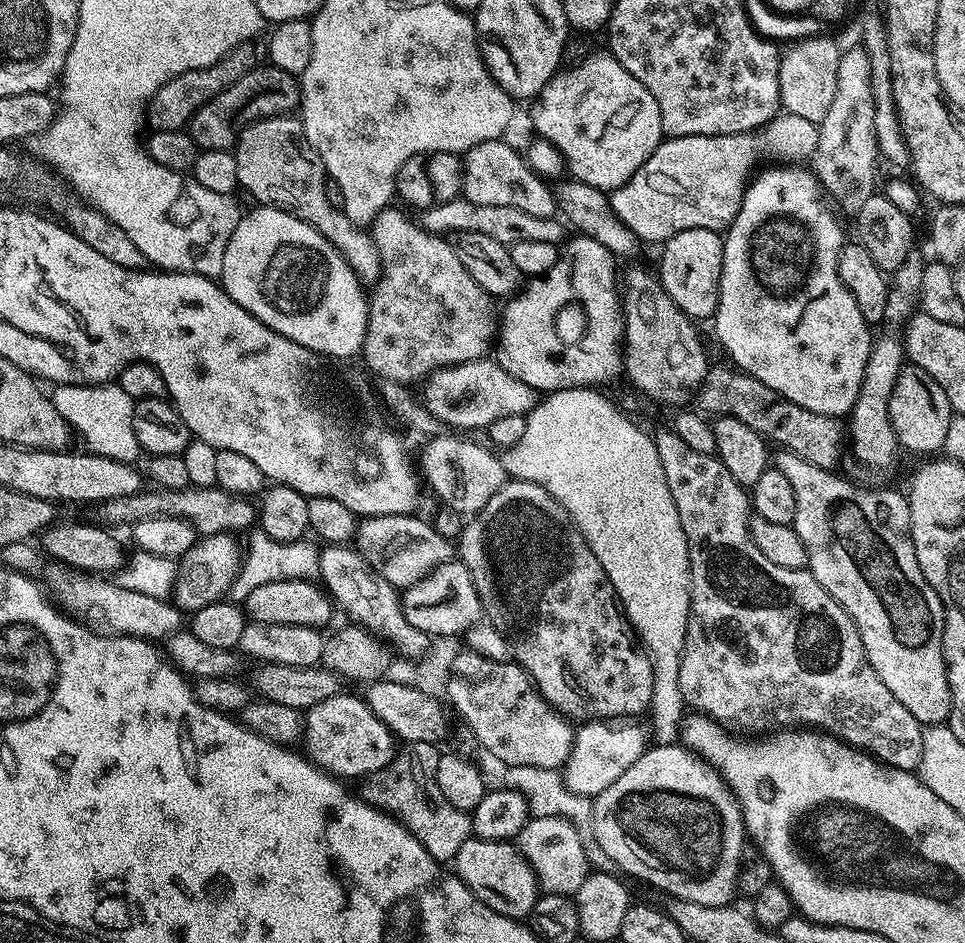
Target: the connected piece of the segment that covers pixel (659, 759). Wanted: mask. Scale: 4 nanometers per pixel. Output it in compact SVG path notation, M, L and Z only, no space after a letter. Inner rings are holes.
M683 743L656 744L649 747L648 751L642 754L642 758L638 758L638 762L634 762L634 766L630 766L630 770L626 770L626 774L622 774L622 778L618 778L618 782L606 786L606 790L602 790L602 794L598 794L592 800L592 818L598 846L602 846L606 850L606 854L617 863L621 873L629 872L630 875L637 876L638 879L645 880L646 883L653 884L654 887L661 888L664 892L669 892L667 895L677 900L689 900L695 904L715 908L722 908L733 903L732 895L737 895L738 892L740 866L744 858L746 843L746 829L744 816L740 813L740 802L737 800L735 792L724 781L723 776L703 757L684 747Z

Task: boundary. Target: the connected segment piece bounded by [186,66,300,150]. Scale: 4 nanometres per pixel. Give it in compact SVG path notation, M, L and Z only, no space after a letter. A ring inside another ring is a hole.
M257 66L246 73L234 86L222 90L210 102L206 102L188 119L186 131L200 150L231 149L240 129L265 116L283 116L291 113L300 102L300 86L297 77L271 66Z

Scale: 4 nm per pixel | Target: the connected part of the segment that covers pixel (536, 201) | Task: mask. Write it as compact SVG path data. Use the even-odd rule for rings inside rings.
M501 138L482 142L474 146L463 157L464 186L463 199L478 202L478 206L514 206L514 210L526 210L526 214L534 214L534 218L553 219L557 215L555 191L543 176L537 176L529 166L527 159L520 156Z

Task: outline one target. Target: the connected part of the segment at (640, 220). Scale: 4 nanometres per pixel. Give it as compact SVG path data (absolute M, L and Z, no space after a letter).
M752 132L733 136L674 136L661 139L660 145L620 188L612 189L612 213L629 228L637 241L663 242L682 230L714 230L723 233L740 209L752 163L756 160L756 140Z

